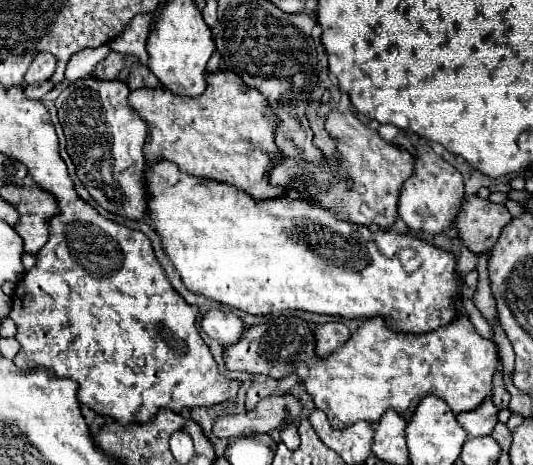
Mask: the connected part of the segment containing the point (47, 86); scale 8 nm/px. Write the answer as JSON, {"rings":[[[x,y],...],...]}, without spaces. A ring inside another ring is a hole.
{"rings":[[[46,80],[46,82],[42,82],[42,84],[32,84],[32,86],[24,86],[24,90],[26,90],[26,96],[28,98],[42,98],[46,92],[50,92],[54,88],[54,82],[50,82],[50,80]]]}

